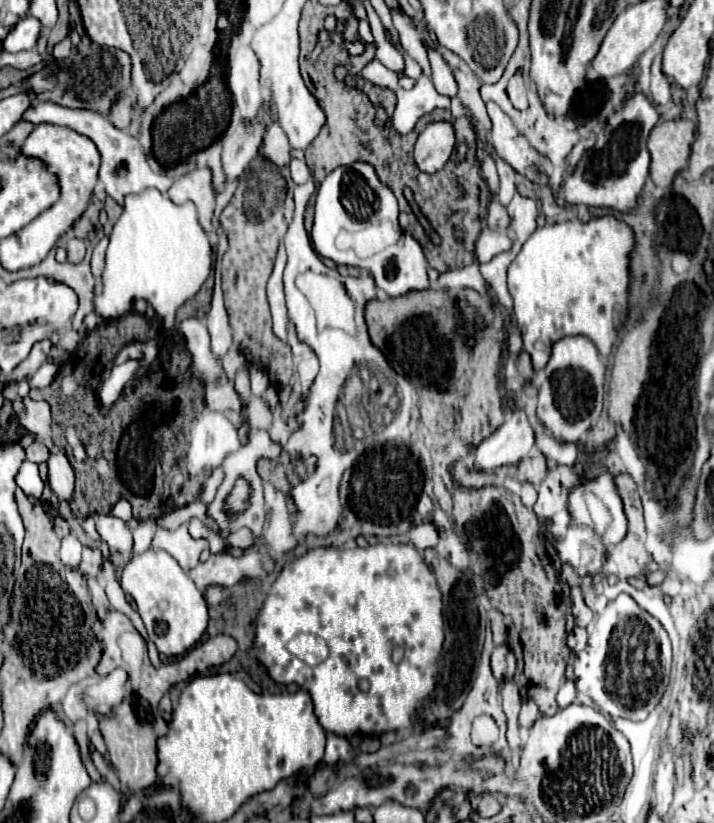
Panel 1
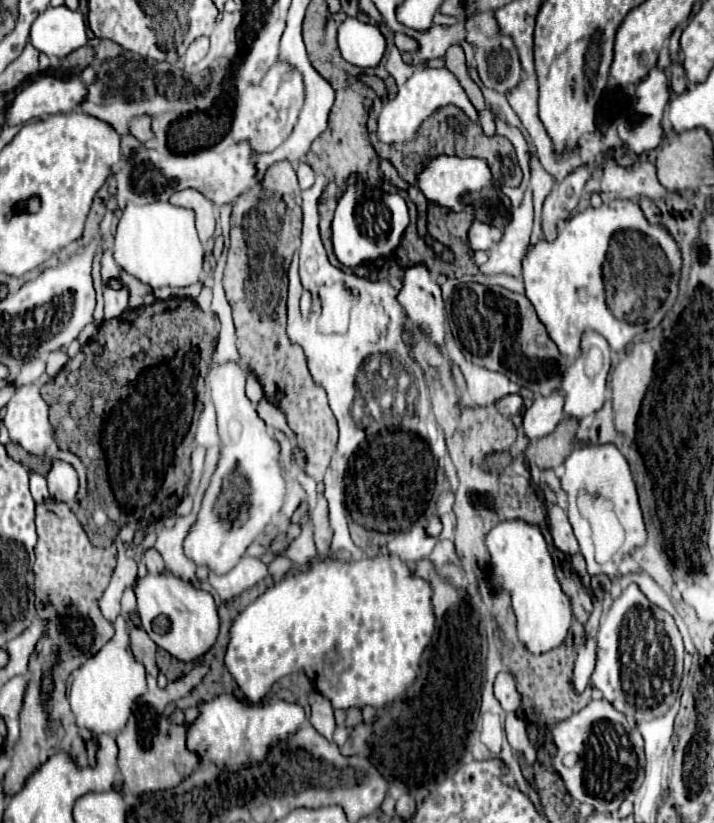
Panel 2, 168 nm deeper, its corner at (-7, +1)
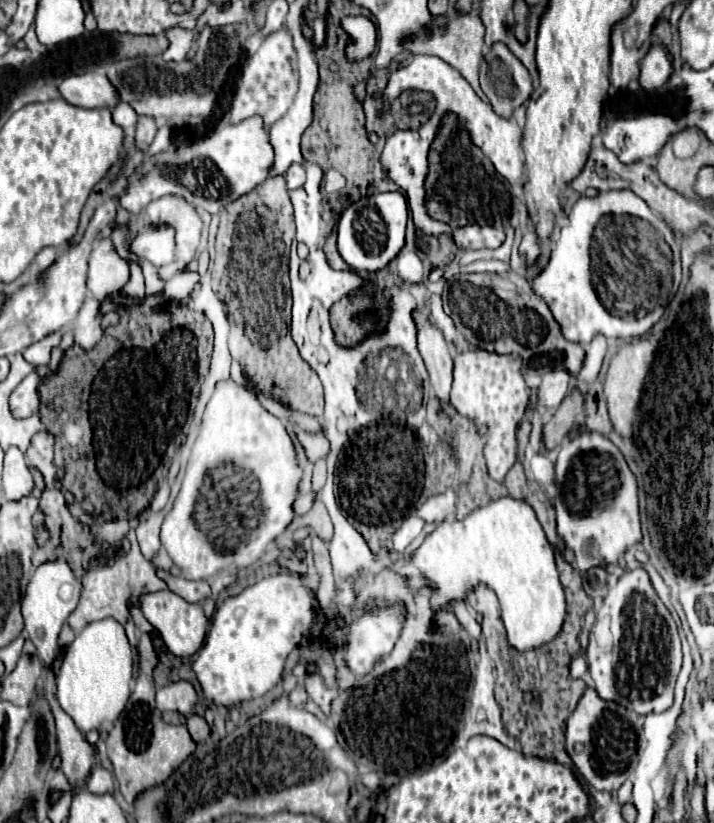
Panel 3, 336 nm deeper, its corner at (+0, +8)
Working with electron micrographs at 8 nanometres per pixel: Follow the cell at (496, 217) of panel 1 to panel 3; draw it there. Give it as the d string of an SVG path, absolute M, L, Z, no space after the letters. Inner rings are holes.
M458 115L440 119L436 137L428 153L426 175L426 209L436 221L448 223L452 229L466 225L502 227L512 211L510 183L494 171L494 165L482 155L482 149L472 143L470 131L464 129Z

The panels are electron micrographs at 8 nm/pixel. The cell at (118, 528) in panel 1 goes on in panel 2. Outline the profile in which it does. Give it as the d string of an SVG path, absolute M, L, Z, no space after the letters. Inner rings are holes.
M147 548L147 550L145 550L143 562L145 562L147 570L153 572L153 574L159 574L159 572L165 570L165 562L163 562L161 554L157 554L157 550L153 550L153 548Z

